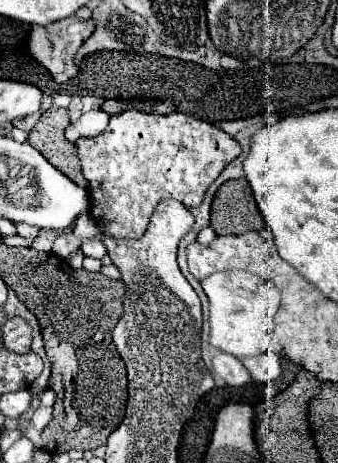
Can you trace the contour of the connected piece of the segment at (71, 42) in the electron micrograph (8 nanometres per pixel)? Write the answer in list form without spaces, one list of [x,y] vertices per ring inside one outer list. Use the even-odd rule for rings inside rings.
[[[67,17],[67,19],[61,19],[61,21],[55,21],[47,27],[39,27],[35,25],[31,29],[31,35],[29,35],[29,53],[43,65],[49,69],[49,73],[53,75],[53,79],[57,83],[69,83],[75,73],[77,73],[77,65],[73,63],[73,55],[75,51],[79,49],[79,45],[93,33],[95,29],[95,23],[91,19],[77,19],[77,17]]]

